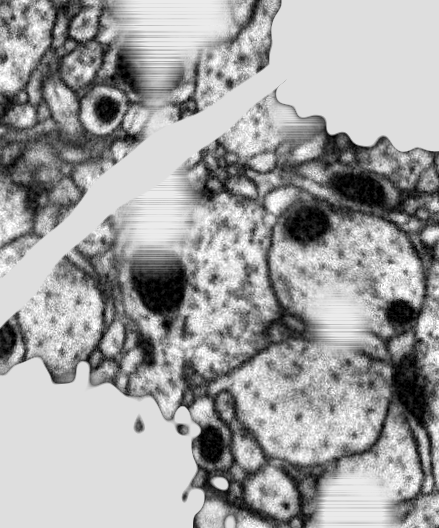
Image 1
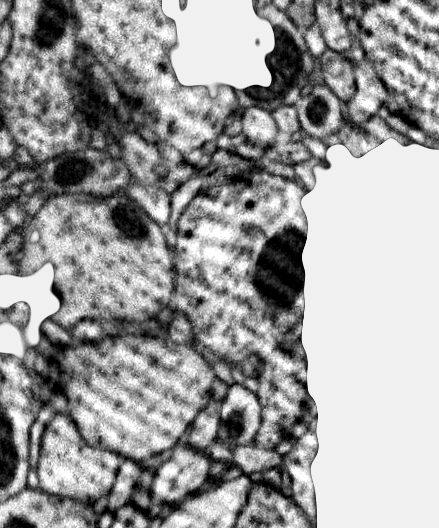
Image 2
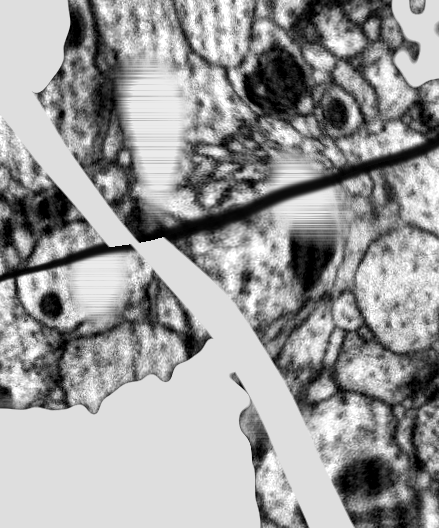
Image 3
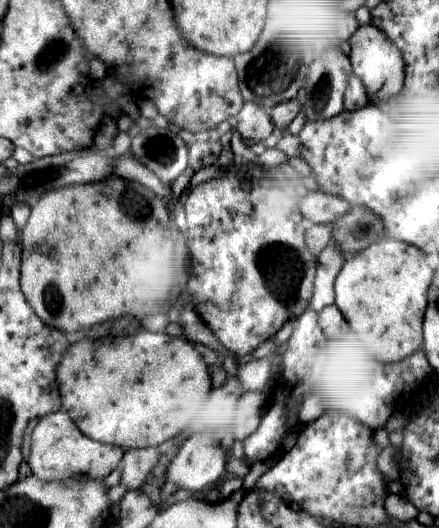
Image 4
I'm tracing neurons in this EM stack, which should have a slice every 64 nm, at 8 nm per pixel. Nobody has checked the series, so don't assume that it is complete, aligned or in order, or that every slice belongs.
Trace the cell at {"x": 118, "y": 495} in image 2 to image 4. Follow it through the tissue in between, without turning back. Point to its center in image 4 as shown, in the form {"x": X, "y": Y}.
{"x": 138, "y": 466}

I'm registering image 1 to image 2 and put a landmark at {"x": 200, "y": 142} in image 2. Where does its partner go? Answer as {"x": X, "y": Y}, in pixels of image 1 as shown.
{"x": 238, "y": 150}

